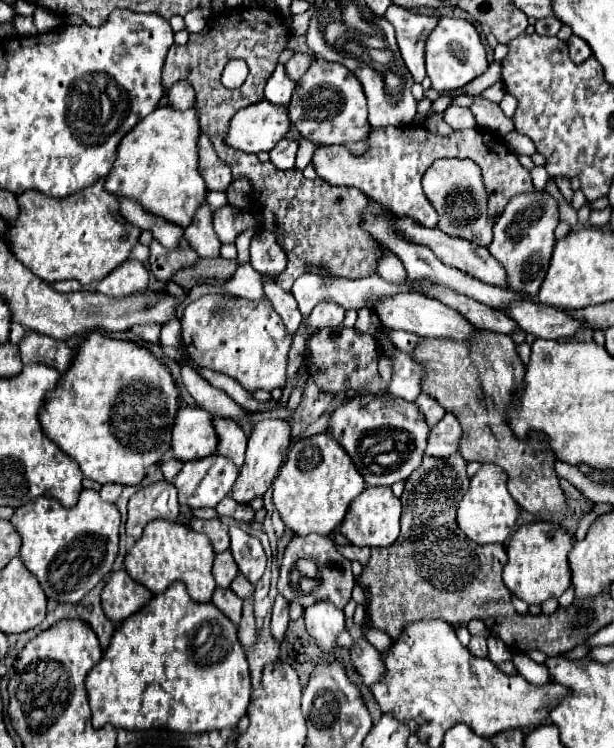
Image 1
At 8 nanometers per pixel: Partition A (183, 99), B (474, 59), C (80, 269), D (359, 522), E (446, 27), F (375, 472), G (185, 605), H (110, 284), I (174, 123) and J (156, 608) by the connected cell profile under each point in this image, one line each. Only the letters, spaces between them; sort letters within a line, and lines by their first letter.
A
B E
C
D
F
G J
H
I

